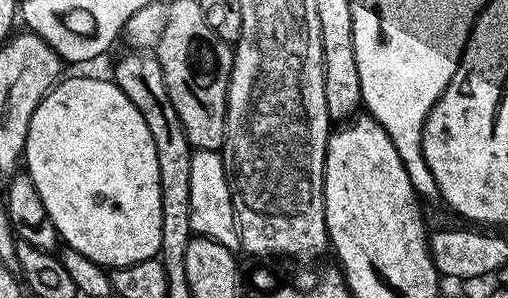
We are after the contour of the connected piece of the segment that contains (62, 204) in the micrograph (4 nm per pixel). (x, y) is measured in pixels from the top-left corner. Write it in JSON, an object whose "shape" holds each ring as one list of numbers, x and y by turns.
{"shape":[[73,76,70,80,64,80,54,84,50,92,42,98,29,123,23,164,31,182,35,184,35,190,39,192,39,198,43,200,43,206,55,226,58,237,68,247,79,250,83,258,91,258,91,262,100,264,106,270,152,260,160,253,163,238,163,206,159,186,159,158,155,158,155,138,151,138,151,130,147,130,147,122,143,122,143,114,135,110,131,98,127,98,127,94,123,94,123,90,119,90,119,86,114,84,112,79,96,80,93,76]]}

